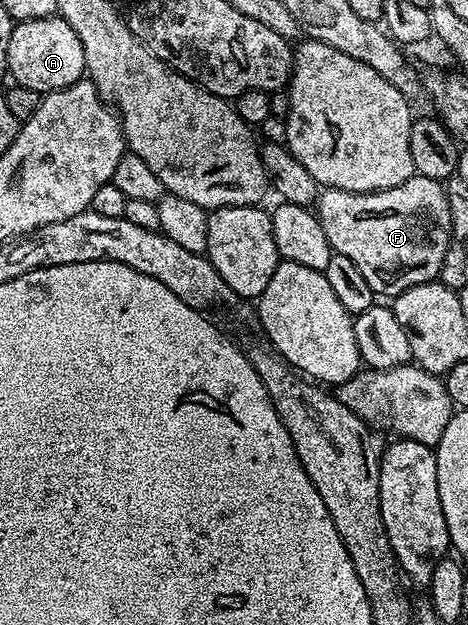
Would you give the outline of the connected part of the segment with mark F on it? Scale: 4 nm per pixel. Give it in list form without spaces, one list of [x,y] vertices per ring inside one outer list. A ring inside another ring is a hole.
[[[415,174],[408,178],[408,182],[379,192],[342,192],[338,188],[322,188],[316,201],[316,215],[320,226],[324,226],[324,234],[328,234],[331,249],[337,255],[349,258],[379,297],[393,298],[412,286],[438,280],[438,271],[448,250],[451,225],[446,189],[439,181]]]

